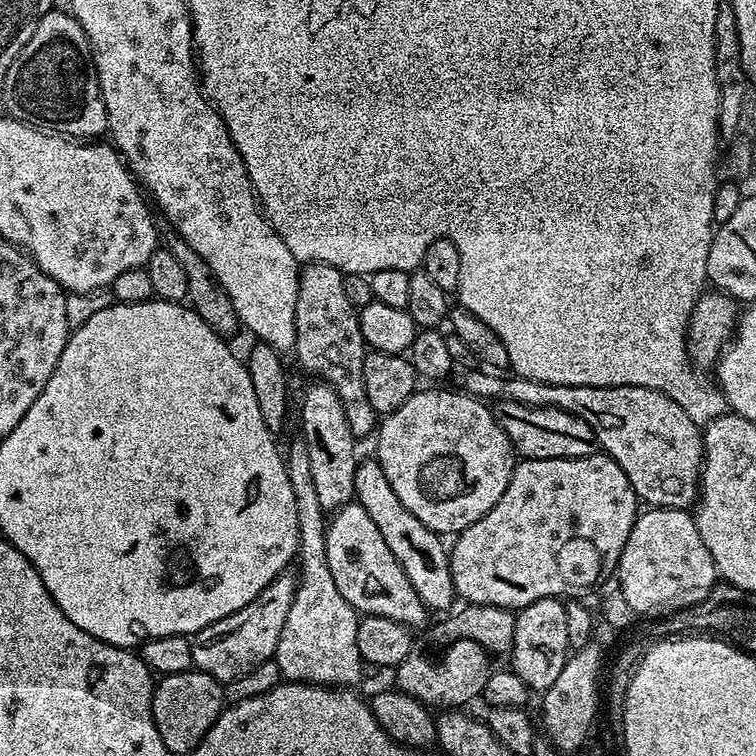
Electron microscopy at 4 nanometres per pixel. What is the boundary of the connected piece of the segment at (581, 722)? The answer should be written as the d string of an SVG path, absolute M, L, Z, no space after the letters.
M596 642L582 650L572 652L568 661L562 666L562 674L558 674L554 686L550 686L542 694L544 700L544 728L547 739L561 754L576 754L585 747L584 739L596 720L596 703L601 703L602 696L596 693L596 679L600 676L600 648Z

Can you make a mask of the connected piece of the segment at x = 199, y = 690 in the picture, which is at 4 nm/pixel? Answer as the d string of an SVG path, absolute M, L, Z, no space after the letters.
M195 670L170 673L160 681L152 689L152 717L158 726L158 734L162 734L162 742L166 742L173 754L186 754L202 742L210 726L214 726L224 711L224 684L210 674Z

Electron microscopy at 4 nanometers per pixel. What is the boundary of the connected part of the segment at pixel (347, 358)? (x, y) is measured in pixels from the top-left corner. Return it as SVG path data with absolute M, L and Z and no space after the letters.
M319 262L304 264L300 273L298 306L294 326L296 347L294 357L317 381L331 385L346 410L346 422L350 422L353 436L371 437L378 428L378 414L366 398L366 386L362 382L362 366L366 345L362 338L359 311L350 298L346 298L345 273L334 266Z

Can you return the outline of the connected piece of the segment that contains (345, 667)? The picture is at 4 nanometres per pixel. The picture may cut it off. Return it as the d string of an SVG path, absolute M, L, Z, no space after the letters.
M298 431L286 448L285 464L294 492L295 509L298 512L299 546L298 581L294 602L278 638L278 648L273 656L280 675L289 683L320 684L324 687L357 687L364 676L364 663L358 654L357 622L359 613L338 591L326 562L325 536L326 513L319 505L314 480L310 471L304 435Z

